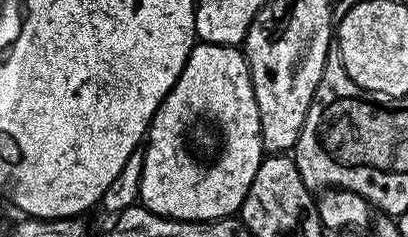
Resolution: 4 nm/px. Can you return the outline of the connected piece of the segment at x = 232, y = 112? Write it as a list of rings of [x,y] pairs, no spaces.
[[[203,42],[197,43],[193,47],[182,74],[176,79],[176,84],[168,91],[166,98],[154,114],[142,151],[144,153],[144,169],[140,183],[139,203],[143,204],[145,208],[149,208],[154,214],[162,214],[179,220],[213,220],[219,216],[239,213],[242,202],[250,190],[250,182],[254,182],[254,174],[258,174],[258,166],[266,155],[266,149],[260,137],[260,115],[258,114],[258,102],[254,98],[254,86],[248,69],[248,59],[244,57],[243,51],[239,47]]]

